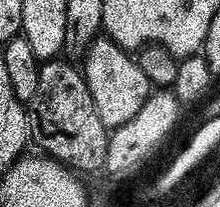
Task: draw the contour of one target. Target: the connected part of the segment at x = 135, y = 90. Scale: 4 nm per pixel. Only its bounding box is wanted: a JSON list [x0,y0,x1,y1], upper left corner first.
[84,36,152,132]

